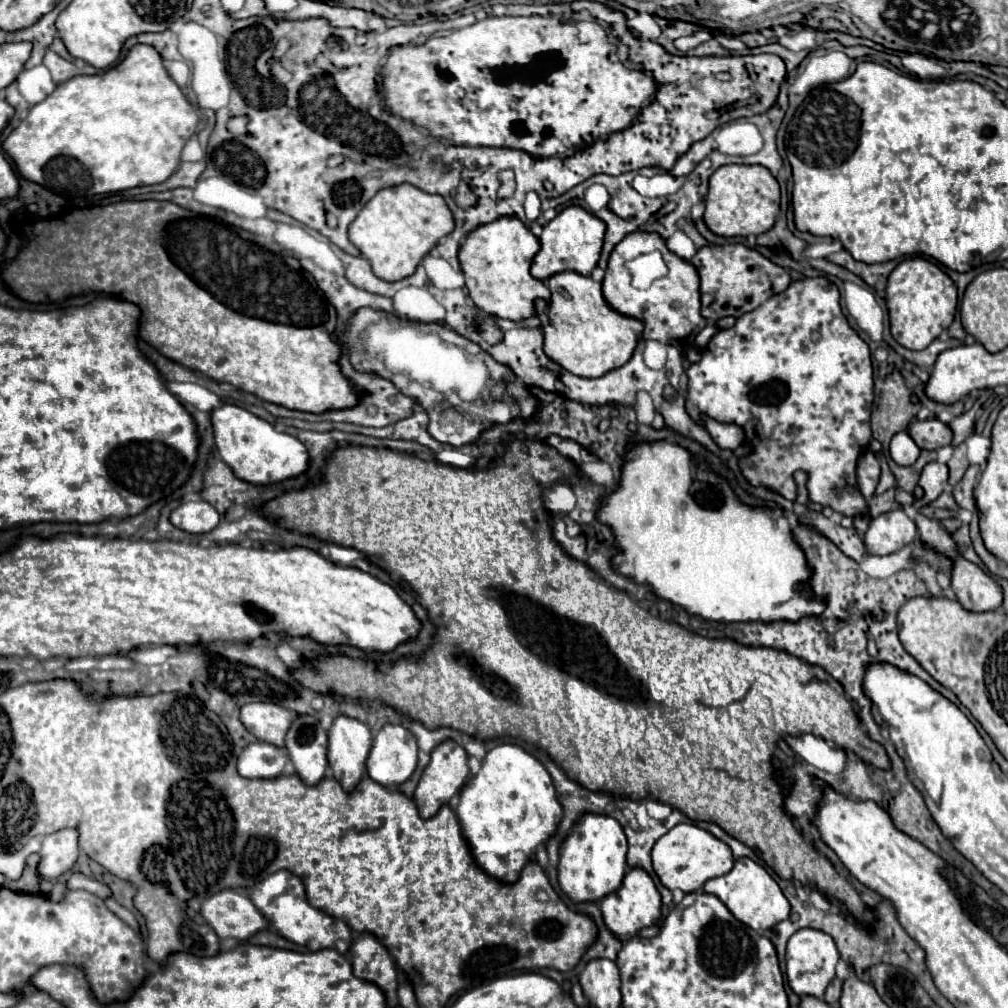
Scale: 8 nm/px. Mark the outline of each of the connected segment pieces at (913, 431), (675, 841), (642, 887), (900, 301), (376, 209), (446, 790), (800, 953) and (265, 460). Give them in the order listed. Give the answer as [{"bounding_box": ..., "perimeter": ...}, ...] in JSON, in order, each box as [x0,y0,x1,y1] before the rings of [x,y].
[{"bounding_box":[909,418,951,450],"perimeter":[[[937,418],[933,420],[923,420],[923,422],[913,422],[909,426],[909,436],[917,442],[919,448],[923,450],[937,450],[941,446],[951,444],[951,428],[943,422],[939,422]]]},{"bounding_box":[653,824,733,894],"perimeter":[[[677,824],[675,828],[671,828],[665,836],[661,836],[655,846],[653,846],[653,870],[655,874],[659,876],[661,884],[669,890],[683,890],[685,894],[689,892],[699,892],[703,888],[703,884],[711,878],[717,878],[717,876],[723,876],[727,874],[729,870],[733,868],[733,856],[731,856],[731,850],[725,842],[721,842],[719,838],[711,836],[707,830],[701,830],[697,828],[695,824]]]},{"bounding_box":[599,868,661,942],"perimeter":[[[629,868],[629,872],[625,874],[625,880],[623,880],[623,886],[617,892],[605,896],[599,902],[599,908],[603,912],[605,926],[613,932],[613,936],[619,938],[621,942],[627,942],[627,940],[635,938],[639,934],[639,930],[657,924],[657,920],[661,918],[661,896],[657,892],[651,876],[645,870]]]},{"bounding_box":[887,258,957,350],"perimeter":[[[907,258],[889,276],[887,282],[887,308],[893,338],[909,348],[923,350],[943,330],[947,330],[957,312],[957,286],[953,280],[927,258]]]},{"bounding_box":[349,184,455,282],"perimeter":[[[411,184],[379,190],[349,226],[349,240],[371,262],[373,272],[387,282],[411,276],[421,260],[437,246],[441,238],[455,228],[447,202],[437,194],[427,194]]]},{"bounding_box":[415,740,469,818],"perimeter":[[[445,740],[443,744],[439,744],[433,754],[431,754],[431,762],[425,768],[417,788],[415,788],[415,802],[419,808],[421,818],[431,818],[439,812],[441,806],[445,806],[455,794],[459,794],[459,790],[467,784],[469,780],[469,766],[467,766],[467,752],[455,744],[453,740]]]},{"bounding_box":[787,928,839,998],"perimeter":[[[803,928],[797,930],[787,942],[787,982],[791,990],[799,996],[823,998],[827,984],[835,978],[835,966],[839,962],[839,952],[833,938],[821,930]]]},{"bounding_box":[211,404,311,486],"perimeter":[[[223,404],[223,408],[213,410],[211,414],[215,444],[219,458],[233,470],[239,480],[267,486],[275,482],[285,482],[289,478],[297,478],[305,474],[311,466],[311,456],[307,446],[291,434],[277,432],[273,424],[267,420],[231,404]]]}]

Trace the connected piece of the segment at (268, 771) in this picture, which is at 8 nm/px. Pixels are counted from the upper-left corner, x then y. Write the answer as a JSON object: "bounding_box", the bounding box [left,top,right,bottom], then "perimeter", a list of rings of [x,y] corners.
{"bounding_box":[237,742,287,778],"perimeter":[[[253,742],[243,748],[237,758],[237,772],[243,778],[275,778],[281,776],[283,766],[287,762],[287,752],[267,744],[267,742]]]}

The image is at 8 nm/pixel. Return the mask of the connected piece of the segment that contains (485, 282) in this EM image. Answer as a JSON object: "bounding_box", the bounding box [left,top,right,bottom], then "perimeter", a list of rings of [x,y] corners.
{"bounding_box":[459,216,551,322],"perimeter":[[[501,216],[473,230],[459,248],[459,262],[465,274],[469,298],[475,302],[475,306],[495,318],[511,322],[521,322],[535,316],[535,300],[541,298],[551,302],[547,286],[541,280],[535,280],[529,272],[531,260],[537,252],[539,240],[515,216]]]}

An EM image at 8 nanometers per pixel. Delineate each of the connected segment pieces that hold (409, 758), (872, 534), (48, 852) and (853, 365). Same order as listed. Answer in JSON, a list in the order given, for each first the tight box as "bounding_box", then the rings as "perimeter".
[{"bounding_box":[367,724,417,788],"perimeter":[[[387,724],[375,738],[367,758],[367,776],[385,788],[397,788],[417,768],[417,742],[403,726]]]},{"bounding_box":[863,508,917,556],"perimeter":[[[899,508],[873,518],[863,538],[867,552],[877,556],[899,552],[905,544],[915,540],[917,540],[917,526]]]},{"bounding_box":[37,828,79,878],"perimeter":[[[67,828],[67,830],[59,830],[55,834],[45,836],[41,842],[39,856],[41,856],[41,860],[37,864],[39,876],[59,878],[59,876],[67,874],[79,856],[77,830]]]},{"bounding_box":[685,276,873,516],"perimeter":[[[819,276],[819,278],[803,278],[797,282],[791,282],[789,288],[773,298],[769,298],[765,304],[761,304],[759,308],[743,314],[741,318],[737,318],[737,324],[729,330],[719,330],[709,344],[703,348],[701,352],[701,360],[691,364],[687,370],[687,398],[685,398],[685,408],[687,414],[697,422],[703,424],[701,420],[701,412],[707,414],[709,418],[723,422],[723,424],[737,424],[743,428],[745,432],[745,442],[751,446],[751,452],[745,458],[739,458],[739,468],[741,474],[745,476],[745,480],[751,486],[763,486],[769,488],[773,492],[777,492],[779,496],[787,498],[787,500],[797,500],[797,484],[793,474],[797,470],[805,470],[809,474],[807,480],[807,490],[809,490],[809,500],[823,504],[823,506],[831,506],[835,512],[843,514],[843,516],[857,516],[857,514],[865,514],[867,502],[859,492],[857,486],[857,458],[867,450],[869,440],[871,440],[871,424],[869,424],[869,414],[871,414],[871,404],[873,404],[873,368],[871,368],[871,354],[867,344],[859,338],[859,334],[849,326],[843,310],[841,310],[841,294],[837,290],[835,284],[831,284],[827,278]]]}]

